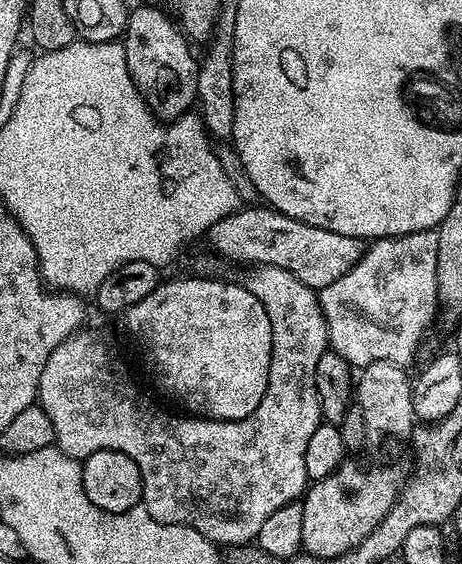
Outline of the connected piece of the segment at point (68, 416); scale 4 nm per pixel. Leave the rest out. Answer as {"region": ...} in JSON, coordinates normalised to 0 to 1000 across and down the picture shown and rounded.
{"region":[[[554,472],[535,477],[530,486],[528,505],[532,514],[545,518],[545,525],[554,525],[554,532],[563,532],[563,539],[571,539],[571,553],[580,553],[580,567],[589,574],[589,638],[580,660],[580,681],[563,716],[554,716],[554,730],[545,730],[509,748],[472,748],[463,741],[433,741],[426,738],[392,741],[385,734],[366,734],[364,729],[348,727],[329,707],[314,706],[299,693],[297,681],[268,658],[255,656],[245,631],[238,629],[236,610],[219,606],[203,592],[186,592],[188,589],[165,590],[147,603],[139,603],[139,610],[130,610],[121,617],[121,624],[113,624],[104,631],[104,645],[95,645],[95,660],[87,660],[87,681],[82,683],[82,704],[78,707],[80,718],[89,720],[95,730],[104,730],[104,738],[113,745],[117,782],[126,796],[162,816],[182,816],[199,801],[216,801],[219,798],[268,801],[268,809],[277,809],[290,817],[294,830],[303,830],[303,844],[307,846],[305,895],[316,899],[316,906],[329,915],[329,922],[338,922],[346,929],[381,929],[383,933],[424,936],[424,943],[433,943],[452,961],[481,972],[487,972],[487,968],[489,972],[504,972],[548,963],[558,952],[571,922],[580,922],[580,915],[589,915],[589,908],[597,908],[597,901],[615,901],[615,894],[647,888],[660,878],[667,867],[667,849],[658,830],[658,805],[667,801],[667,780],[673,778],[675,766],[684,766],[684,759],[699,754],[701,748],[693,709],[684,695],[684,644],[693,640],[693,631],[701,631],[714,598],[706,587],[706,567],[697,543],[688,535],[684,516],[667,504],[641,496],[641,489],[632,489],[632,482],[615,482],[615,475]]]}

